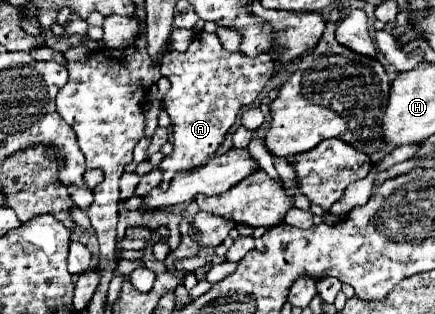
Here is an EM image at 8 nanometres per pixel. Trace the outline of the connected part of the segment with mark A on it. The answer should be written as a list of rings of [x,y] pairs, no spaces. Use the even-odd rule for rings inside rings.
[[[204,33],[202,37],[196,37],[190,47],[180,53],[174,49],[168,49],[160,61],[160,71],[162,75],[170,81],[170,91],[164,97],[164,109],[172,119],[172,135],[174,135],[174,151],[164,157],[160,163],[160,169],[164,171],[162,183],[168,185],[168,181],[178,173],[178,171],[188,171],[194,167],[200,167],[206,163],[206,159],[218,149],[218,145],[224,141],[226,131],[236,123],[236,117],[242,107],[250,105],[256,101],[256,97],[262,93],[266,87],[268,79],[274,75],[274,63],[268,53],[260,53],[260,57],[244,57],[240,51],[226,51],[218,39],[216,33]]]

